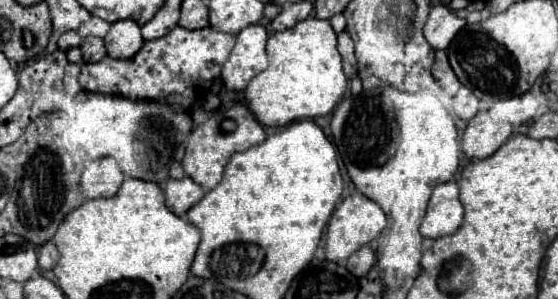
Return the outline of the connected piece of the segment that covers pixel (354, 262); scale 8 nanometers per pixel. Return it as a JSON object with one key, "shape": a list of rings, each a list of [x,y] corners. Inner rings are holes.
{"shape":[[[369,246],[359,248],[357,252],[353,252],[353,256],[349,256],[347,260],[347,268],[355,274],[355,276],[365,276],[369,272],[369,268],[375,262],[375,254]]]}

